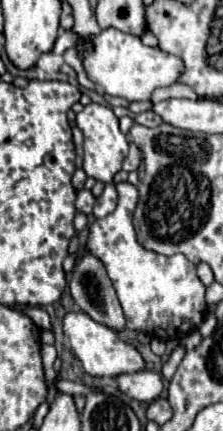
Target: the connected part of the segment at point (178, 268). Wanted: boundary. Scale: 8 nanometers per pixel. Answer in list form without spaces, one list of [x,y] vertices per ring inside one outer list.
[[[129,182],[115,184],[119,192],[117,208],[103,220],[95,220],[89,228],[87,250],[101,258],[107,268],[123,314],[127,318],[127,330],[145,332],[161,340],[179,340],[191,334],[203,322],[207,312],[205,306],[205,286],[195,274],[195,266],[181,254],[161,256],[157,252],[145,250],[133,230],[133,210],[137,204],[137,188]]]

